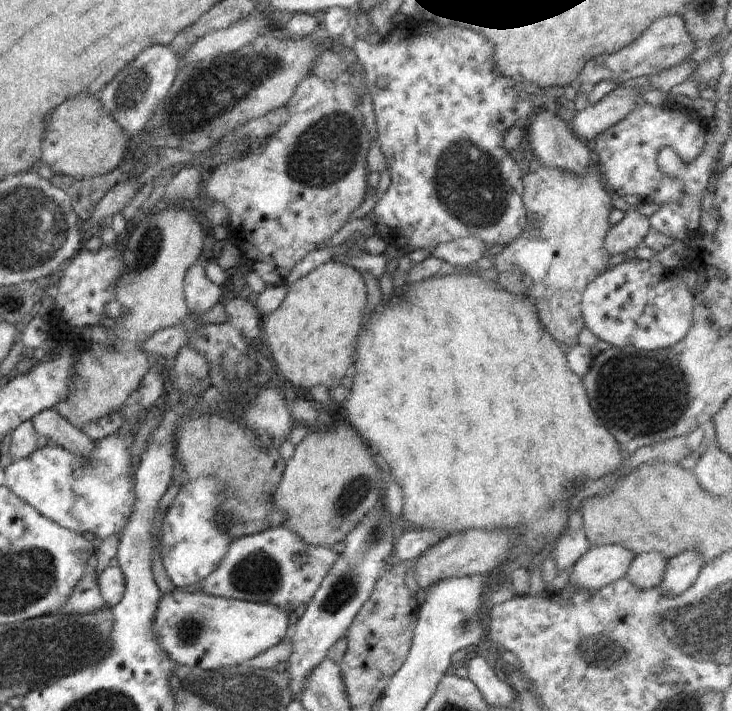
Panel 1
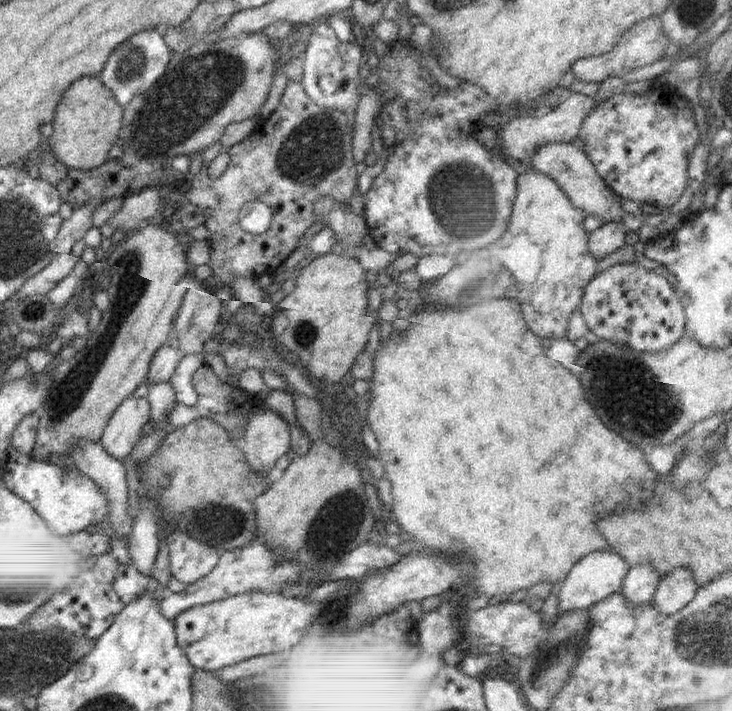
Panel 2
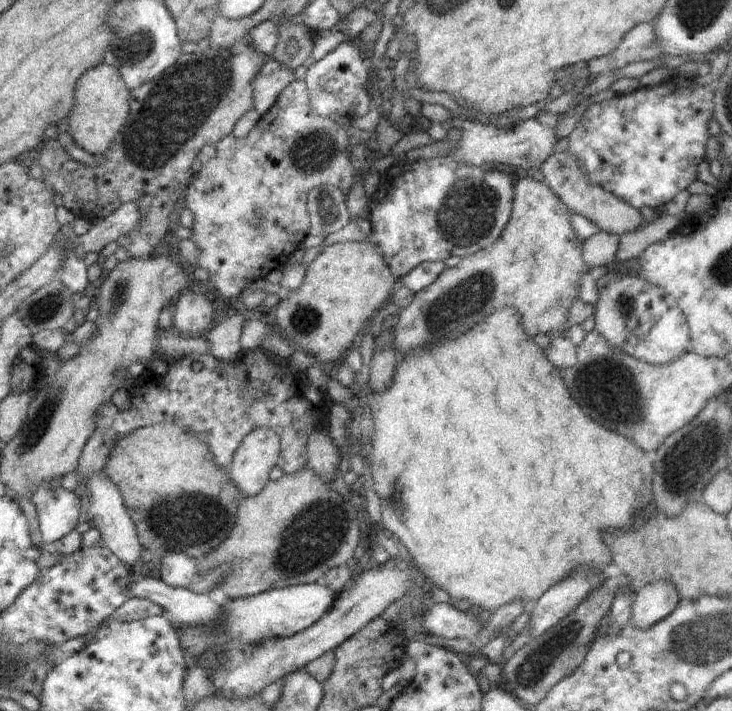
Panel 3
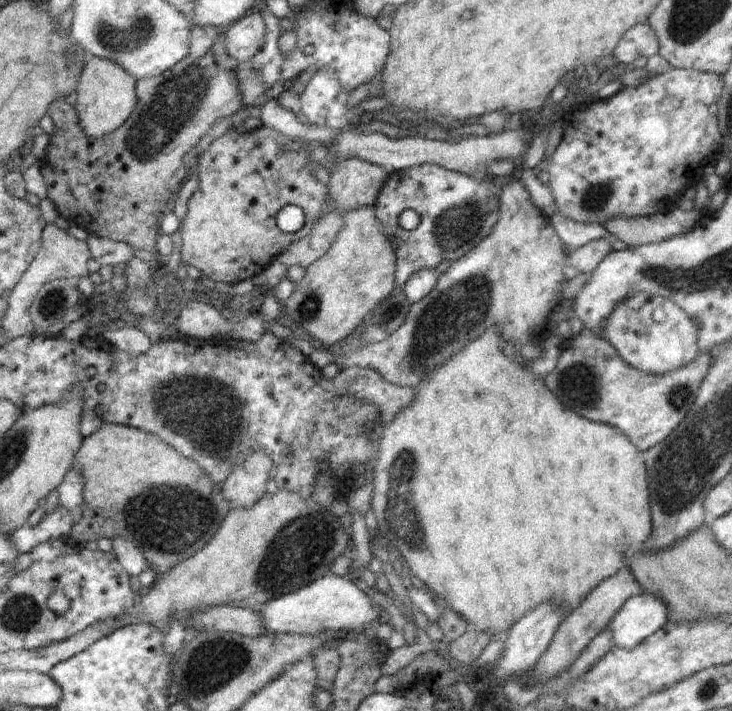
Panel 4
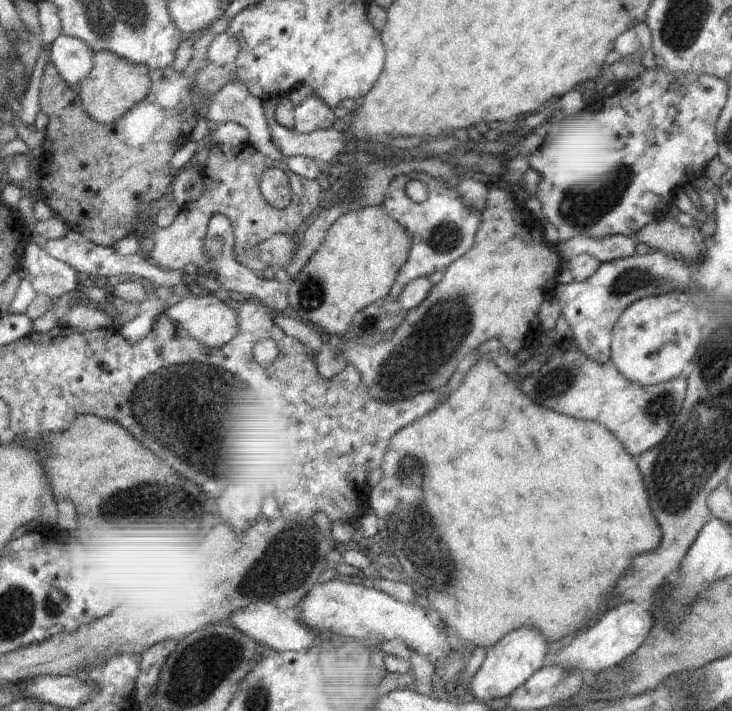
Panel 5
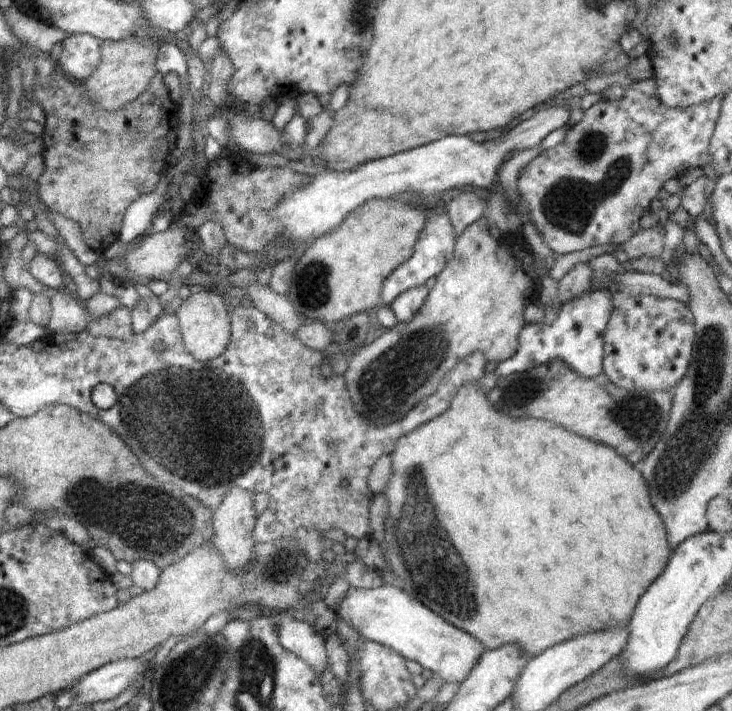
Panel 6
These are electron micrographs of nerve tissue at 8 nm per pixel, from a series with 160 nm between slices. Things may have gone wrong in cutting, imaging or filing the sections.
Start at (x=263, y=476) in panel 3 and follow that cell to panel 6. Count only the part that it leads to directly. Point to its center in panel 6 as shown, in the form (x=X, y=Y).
(x=234, y=521)

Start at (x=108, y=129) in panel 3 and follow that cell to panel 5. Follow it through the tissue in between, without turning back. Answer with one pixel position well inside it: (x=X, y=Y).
(x=109, y=91)

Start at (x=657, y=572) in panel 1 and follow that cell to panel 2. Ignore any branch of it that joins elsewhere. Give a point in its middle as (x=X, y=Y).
(x=639, y=586)

